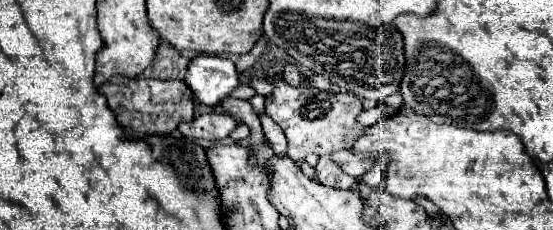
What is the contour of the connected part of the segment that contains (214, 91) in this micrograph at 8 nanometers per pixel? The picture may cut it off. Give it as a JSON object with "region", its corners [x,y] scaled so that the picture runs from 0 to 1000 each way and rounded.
{"region":[[[389,239],[353,248],[338,291],[335,361],[367,457],[382,465],[396,457],[436,370],[425,274]]]}

